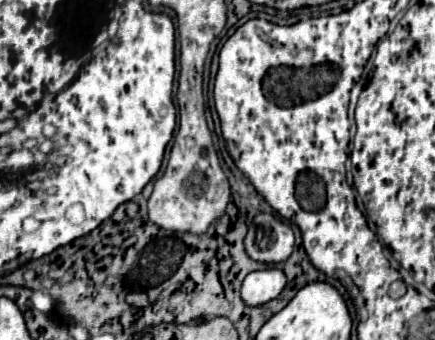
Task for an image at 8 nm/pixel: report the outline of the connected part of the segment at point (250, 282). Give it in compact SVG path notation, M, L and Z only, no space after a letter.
M278 268L256 270L246 276L242 282L242 300L248 306L264 306L266 302L280 296L286 286L286 276Z

